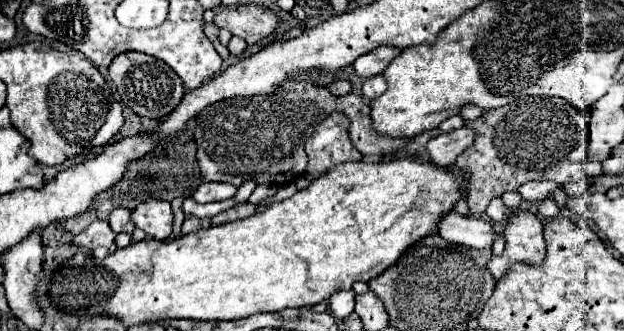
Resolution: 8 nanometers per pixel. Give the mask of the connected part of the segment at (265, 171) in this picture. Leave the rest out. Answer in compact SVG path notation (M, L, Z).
M292 81L284 83L274 93L234 97L212 103L196 115L194 143L198 147L196 159L200 165L202 181L224 181L238 187L246 179L270 185L296 181L306 171L308 163L304 141L312 135L314 127L332 111L342 111L350 117L350 137L362 155L394 155L410 141L404 137L392 139L388 135L374 133L370 103L366 103L364 97L348 93L338 99L326 87L308 81Z

